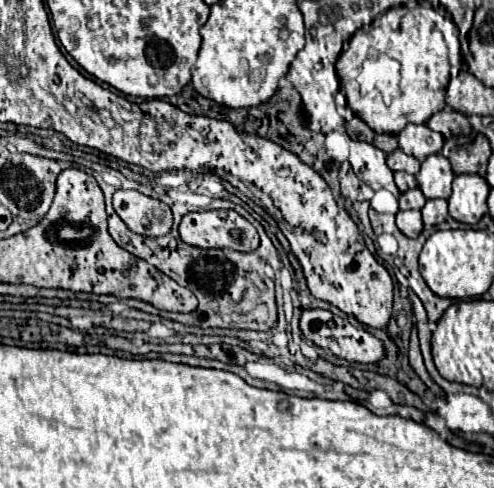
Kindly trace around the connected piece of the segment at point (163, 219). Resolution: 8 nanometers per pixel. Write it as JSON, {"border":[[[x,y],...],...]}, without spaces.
{"border":[[[115,191],[113,209],[131,231],[141,235],[167,235],[173,227],[171,209],[139,191]]]}

